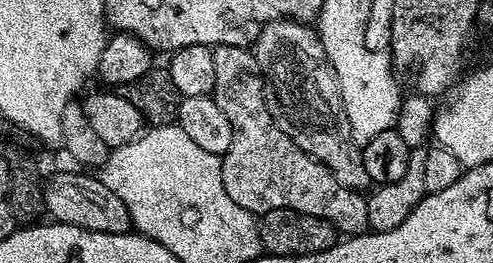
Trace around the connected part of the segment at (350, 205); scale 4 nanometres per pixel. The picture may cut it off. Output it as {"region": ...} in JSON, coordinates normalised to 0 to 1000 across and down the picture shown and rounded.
{"region":[[[442,171],[432,194],[432,251],[440,278],[440,312],[432,373],[448,403],[448,433],[465,449],[473,494],[473,540],[465,570],[448,597],[448,692],[456,692],[456,738],[497,798],[513,814],[531,814],[546,798],[602,798],[611,814],[635,814],[643,829],[667,840],[696,890],[734,890],[746,878],[744,757],[734,726],[702,715],[675,677],[675,662],[649,608],[637,608],[619,570],[602,559],[580,510],[558,475],[544,426],[533,426],[533,380],[525,380],[525,289],[517,289],[517,228],[501,213],[501,179]]]}

